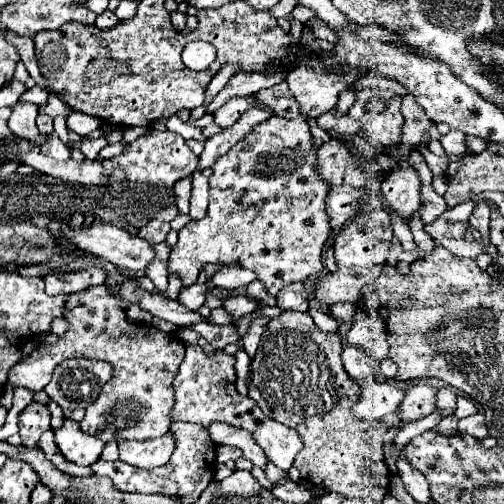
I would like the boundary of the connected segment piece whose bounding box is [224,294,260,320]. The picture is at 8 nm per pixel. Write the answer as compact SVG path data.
M244 294L232 296L232 298L228 298L228 300L224 302L224 308L226 308L232 316L236 316L236 320L240 320L240 318L242 318L244 314L248 314L248 312L254 312L258 306L260 306L260 304L258 304L256 300L248 298L248 296L244 296Z

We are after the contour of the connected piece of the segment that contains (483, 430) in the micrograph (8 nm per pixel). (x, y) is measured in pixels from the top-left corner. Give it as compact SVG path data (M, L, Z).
M474 414L468 418L462 418L462 432L468 432L470 436L482 440L488 436L488 428L484 424L484 416L482 414Z

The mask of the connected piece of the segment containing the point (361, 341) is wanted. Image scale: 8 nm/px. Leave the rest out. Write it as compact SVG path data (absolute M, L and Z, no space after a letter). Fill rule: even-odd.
M358 308L352 328L348 332L348 344L362 346L378 360L388 356L388 342L384 334L384 322L366 308Z

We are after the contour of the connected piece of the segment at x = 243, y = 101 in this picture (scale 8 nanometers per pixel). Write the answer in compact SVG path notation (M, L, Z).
M232 96L224 106L220 106L214 112L214 122L220 124L222 128L228 128L252 106L254 106L254 98L252 96Z

